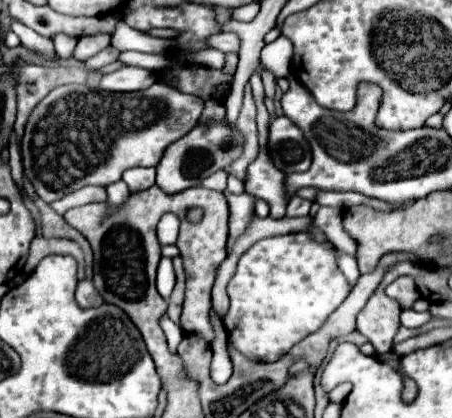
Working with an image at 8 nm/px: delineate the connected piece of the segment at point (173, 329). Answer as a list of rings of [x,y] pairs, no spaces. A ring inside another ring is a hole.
[[[163,316],[161,318],[161,328],[163,328],[163,332],[165,332],[165,336],[167,336],[167,344],[169,344],[169,350],[171,350],[171,354],[175,354],[175,350],[177,350],[177,344],[181,342],[181,326],[179,324],[175,324],[175,322],[171,322],[169,320],[169,316]]]

